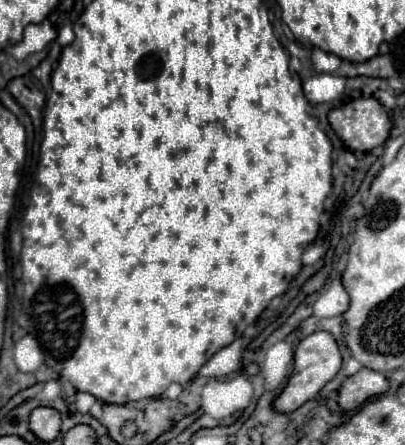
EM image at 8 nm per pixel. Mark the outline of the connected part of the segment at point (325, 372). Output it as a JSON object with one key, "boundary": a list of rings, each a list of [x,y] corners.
{"boundary":[[[317,331],[317,333],[309,335],[309,337],[305,337],[295,349],[293,373],[291,373],[285,389],[273,401],[273,409],[279,411],[279,413],[291,413],[291,411],[299,409],[305,401],[315,399],[317,393],[321,391],[321,387],[327,381],[331,381],[339,369],[341,369],[341,353],[339,353],[339,347],[337,347],[331,333]]]}

